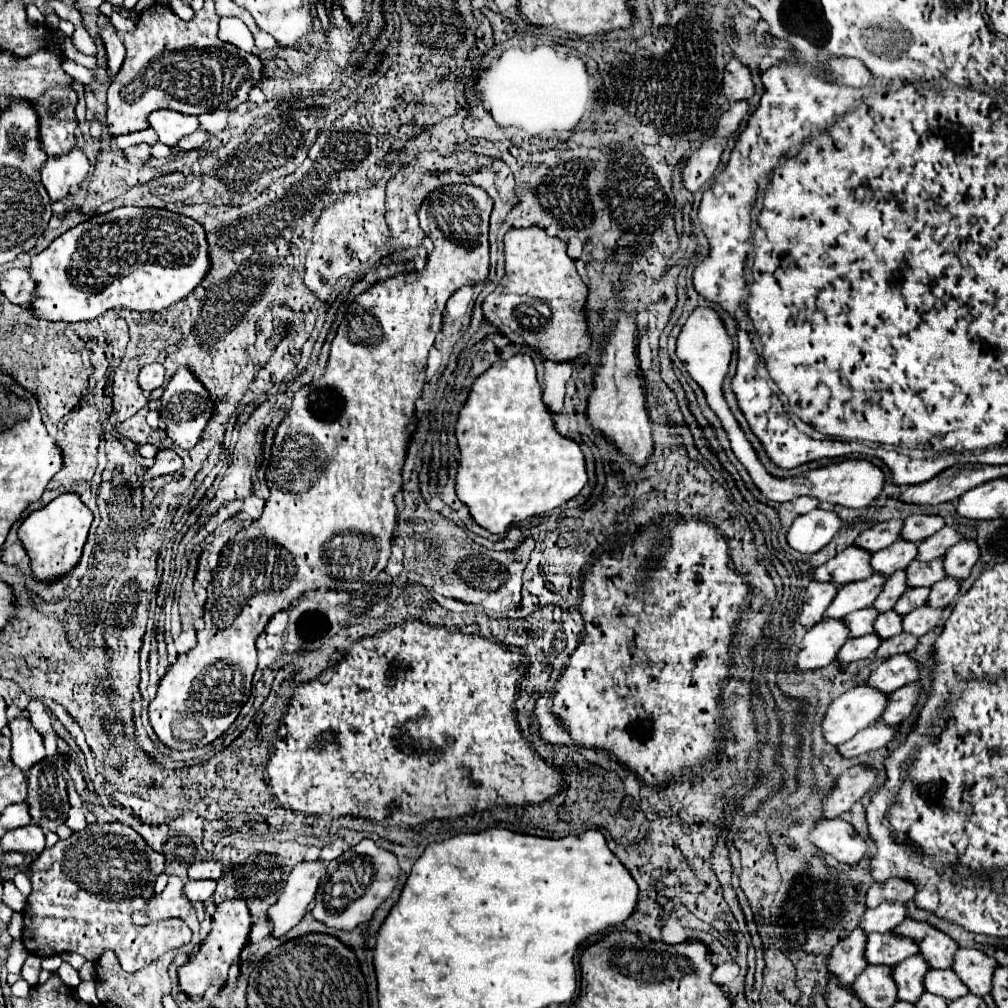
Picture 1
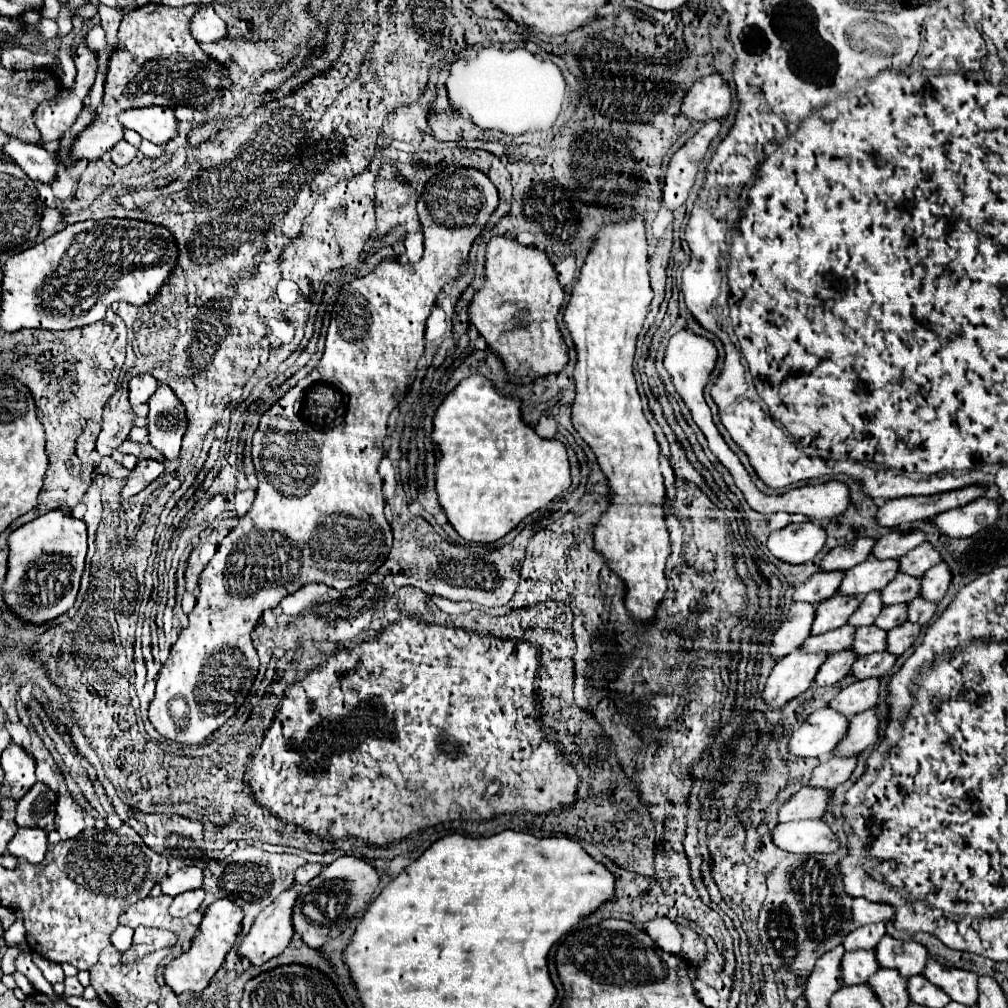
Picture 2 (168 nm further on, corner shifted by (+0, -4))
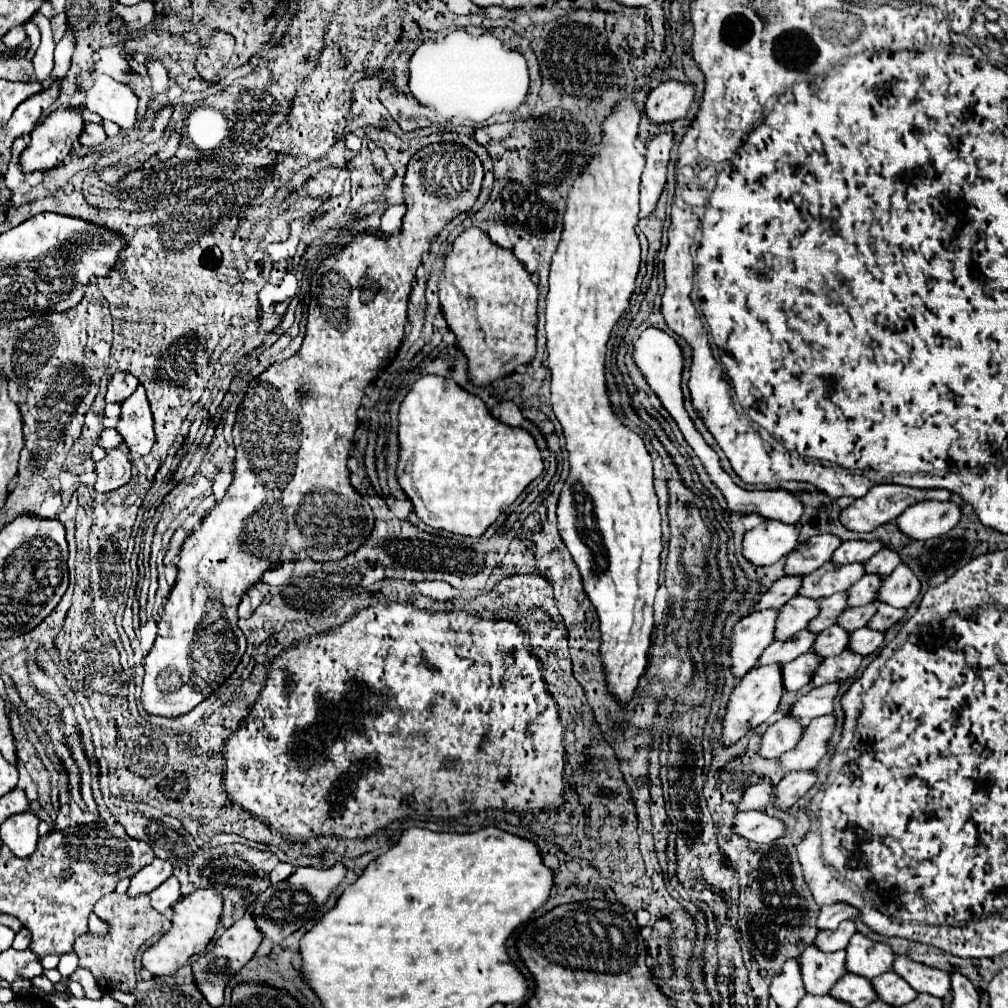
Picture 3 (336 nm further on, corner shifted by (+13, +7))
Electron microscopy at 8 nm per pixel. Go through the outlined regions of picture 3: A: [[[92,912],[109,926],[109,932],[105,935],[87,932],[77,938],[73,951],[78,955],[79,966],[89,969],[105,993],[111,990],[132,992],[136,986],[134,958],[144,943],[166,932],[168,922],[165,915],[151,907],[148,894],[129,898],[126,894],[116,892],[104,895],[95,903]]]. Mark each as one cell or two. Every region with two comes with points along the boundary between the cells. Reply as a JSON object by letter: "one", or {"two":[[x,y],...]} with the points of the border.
{"A":"one"}

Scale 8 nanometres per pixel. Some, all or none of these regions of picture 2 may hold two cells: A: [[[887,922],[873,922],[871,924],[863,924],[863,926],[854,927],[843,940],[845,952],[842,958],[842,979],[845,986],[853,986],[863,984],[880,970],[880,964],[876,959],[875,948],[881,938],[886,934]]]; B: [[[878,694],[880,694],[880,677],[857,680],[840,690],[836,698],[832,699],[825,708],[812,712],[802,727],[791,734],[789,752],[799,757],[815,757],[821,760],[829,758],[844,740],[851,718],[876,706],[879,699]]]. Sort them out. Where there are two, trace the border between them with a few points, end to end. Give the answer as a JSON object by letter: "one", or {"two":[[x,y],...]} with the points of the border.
{"A":{"two":[[874,949],[858,948],[847,951]]},"B":{"two":[[827,706],[829,705],[837,709],[850,718]]}}

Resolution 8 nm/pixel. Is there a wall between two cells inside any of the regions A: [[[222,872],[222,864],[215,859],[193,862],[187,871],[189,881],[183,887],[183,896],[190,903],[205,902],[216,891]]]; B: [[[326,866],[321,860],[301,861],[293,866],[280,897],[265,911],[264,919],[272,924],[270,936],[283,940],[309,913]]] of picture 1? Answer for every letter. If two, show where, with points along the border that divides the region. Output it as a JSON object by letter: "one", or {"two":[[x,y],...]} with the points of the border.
{"A":{"two":[[189,881],[193,879],[213,879],[216,881]]},"B":"one"}

